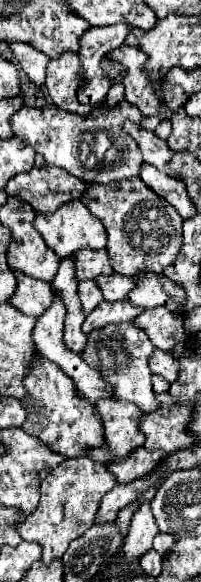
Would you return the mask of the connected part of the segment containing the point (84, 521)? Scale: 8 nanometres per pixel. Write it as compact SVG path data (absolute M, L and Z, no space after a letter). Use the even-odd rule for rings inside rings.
M69 458L61 462L61 466L55 466L41 482L41 500L33 514L25 518L25 522L17 524L17 530L25 542L37 542L43 548L41 560L45 564L53 560L61 560L61 554L65 554L69 542L73 538L79 538L93 526L93 518L99 510L99 502L109 492L117 480L113 474L105 470L103 464L93 462L89 458Z

